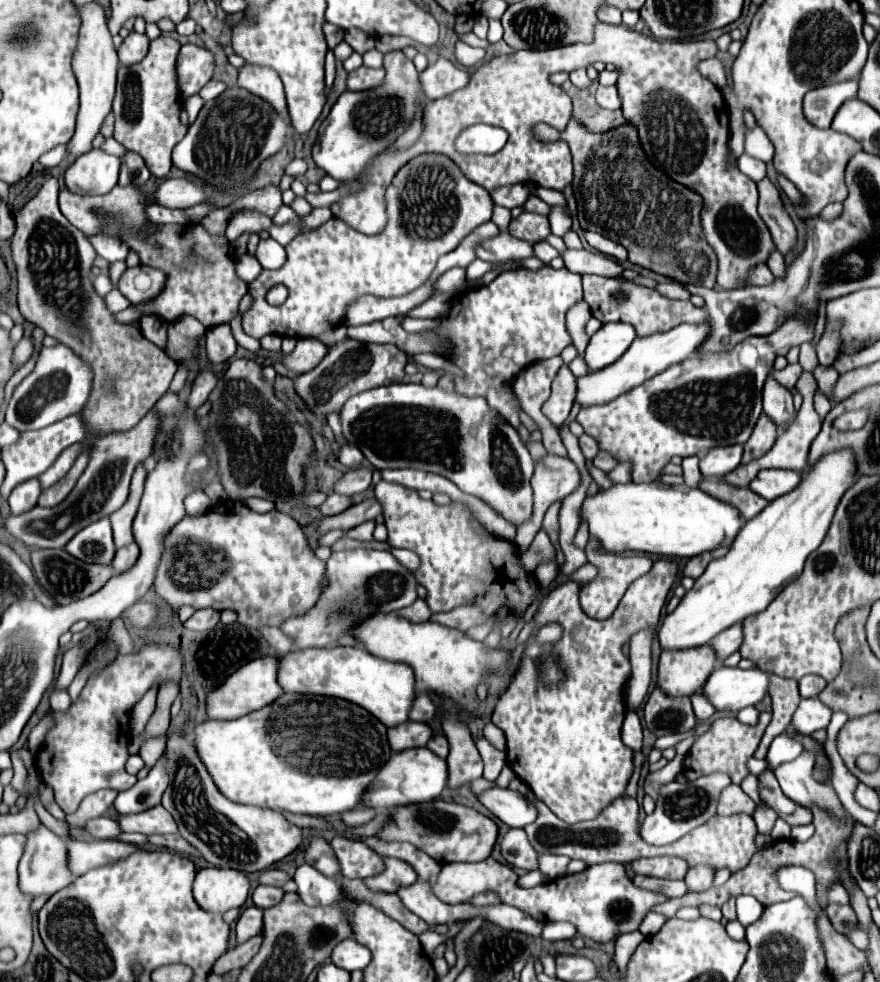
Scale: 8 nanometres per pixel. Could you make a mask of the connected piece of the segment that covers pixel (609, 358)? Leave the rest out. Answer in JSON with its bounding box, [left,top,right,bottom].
[584,322,636,370]

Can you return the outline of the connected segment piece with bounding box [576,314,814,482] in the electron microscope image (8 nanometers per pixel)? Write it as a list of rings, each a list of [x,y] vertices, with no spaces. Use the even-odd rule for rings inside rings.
[[[794,314],[780,328],[776,328],[776,332],[768,336],[752,336],[740,342],[732,352],[690,356],[684,362],[674,364],[644,384],[632,388],[630,392],[620,394],[608,404],[582,408],[576,421],[588,436],[598,442],[600,450],[612,454],[618,462],[632,464],[634,482],[658,480],[662,468],[670,462],[672,456],[694,456],[698,450],[708,450],[712,446],[744,444],[750,438],[758,416],[762,414],[762,386],[766,376],[772,372],[774,358],[786,354],[792,346],[810,342],[814,338],[814,326],[808,320],[812,320],[808,314],[806,318],[804,314]]]

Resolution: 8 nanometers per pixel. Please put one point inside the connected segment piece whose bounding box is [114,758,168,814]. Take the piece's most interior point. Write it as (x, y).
(146, 793)

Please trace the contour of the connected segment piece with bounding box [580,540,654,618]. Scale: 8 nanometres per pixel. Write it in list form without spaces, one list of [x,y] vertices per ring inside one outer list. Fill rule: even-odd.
[[[590,540],[590,542],[588,542],[588,546],[586,546],[586,556],[588,556],[590,564],[594,564],[594,566],[600,568],[598,576],[596,576],[594,580],[586,582],[586,584],[582,586],[582,590],[580,590],[580,604],[582,604],[584,612],[586,612],[588,616],[592,616],[592,618],[608,618],[608,616],[616,610],[620,598],[624,596],[624,592],[626,592],[626,588],[628,588],[628,582],[634,582],[636,578],[644,576],[644,574],[652,568],[652,564],[654,564],[648,556],[620,556],[620,554],[604,552],[604,550],[596,544],[596,540]]]

